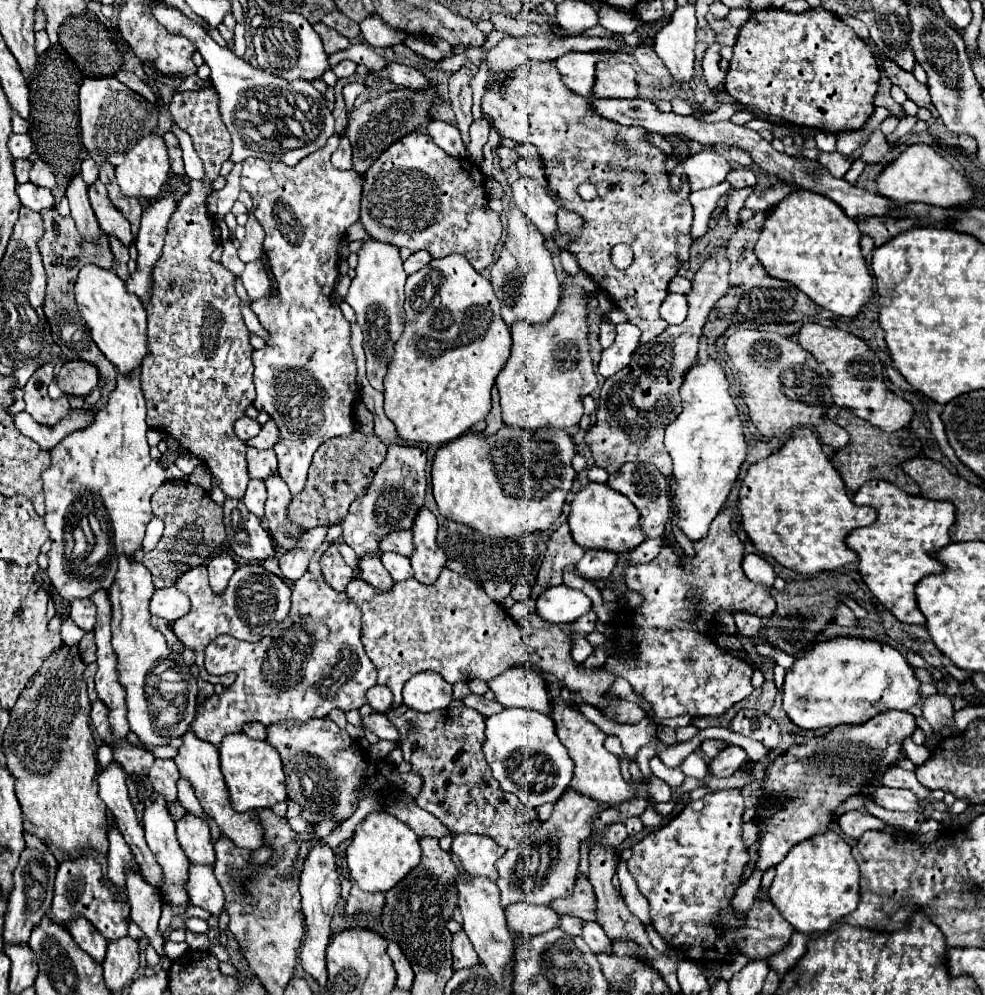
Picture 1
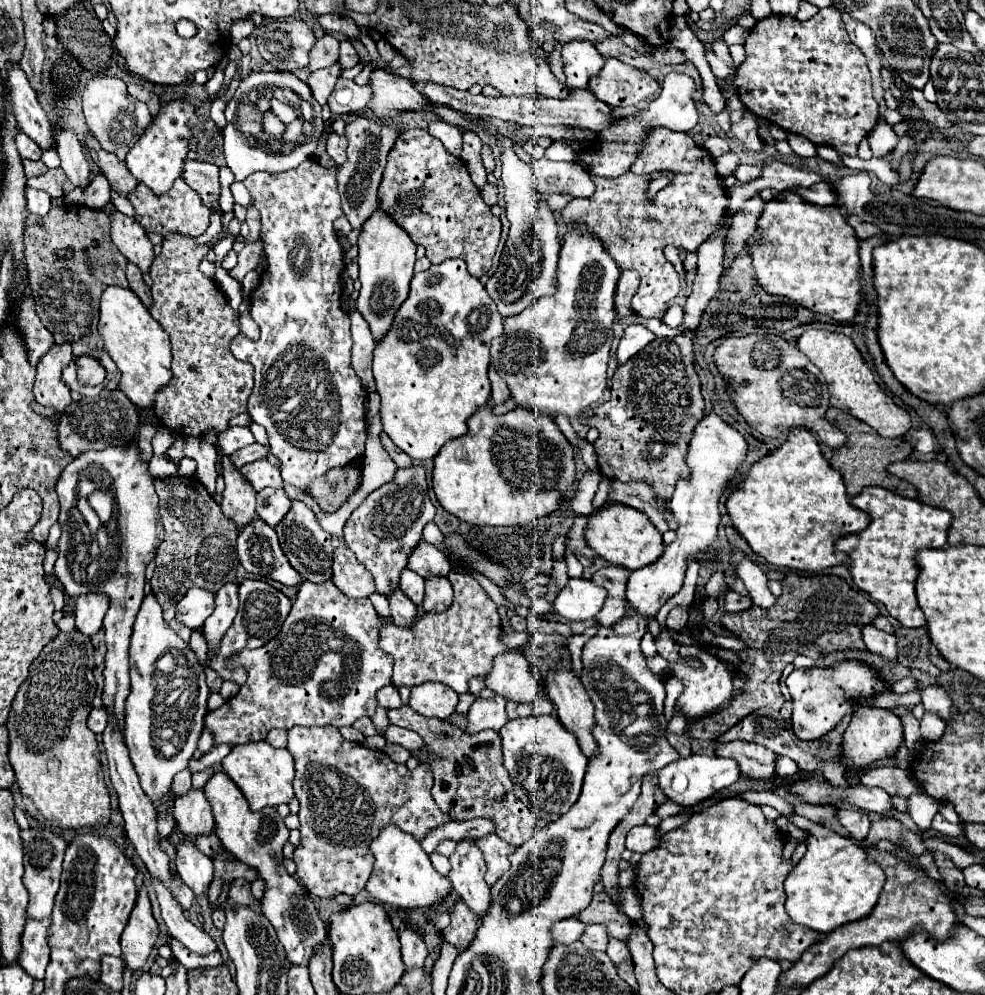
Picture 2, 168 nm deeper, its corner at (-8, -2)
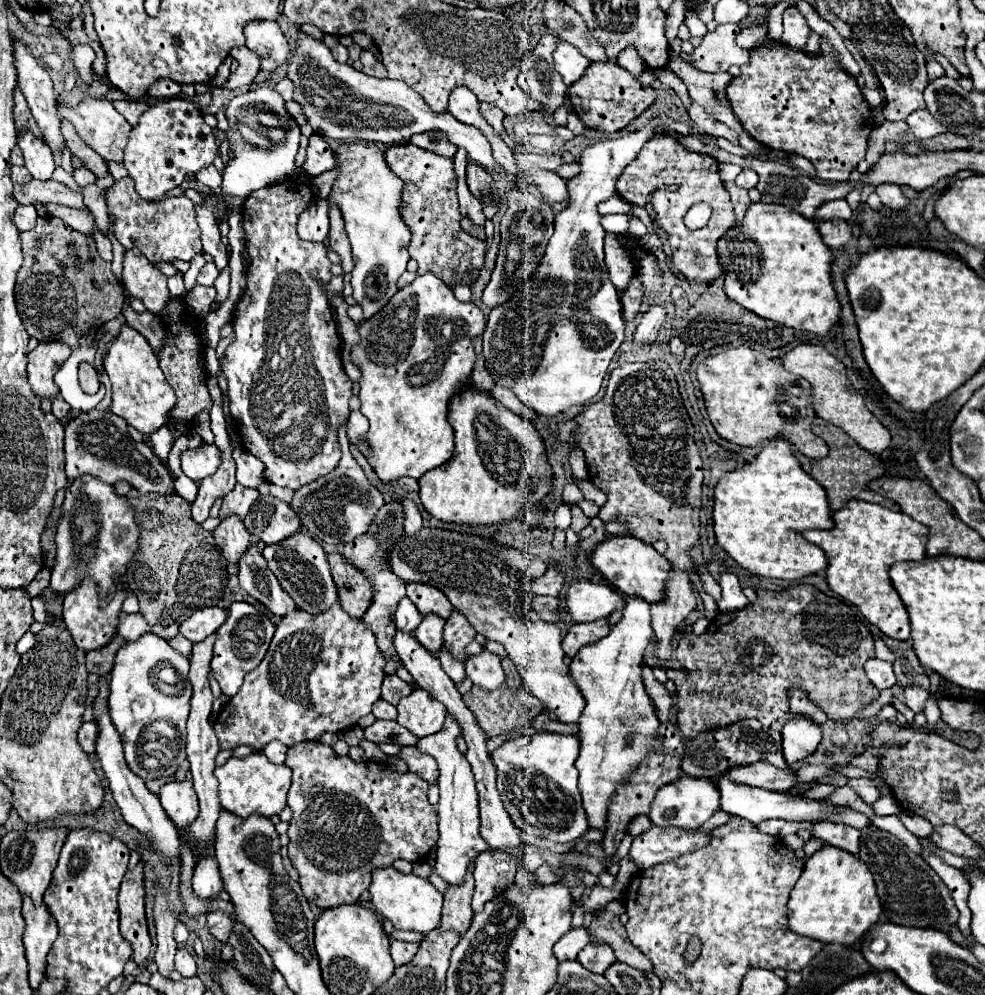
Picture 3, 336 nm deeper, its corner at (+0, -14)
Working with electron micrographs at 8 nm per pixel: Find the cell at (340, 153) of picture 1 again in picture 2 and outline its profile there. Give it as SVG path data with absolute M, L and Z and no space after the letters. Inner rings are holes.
M332 133L332 135L328 137L326 151L328 151L328 155L330 155L338 165L344 163L344 159L346 159L346 147L348 147L348 143L346 143L346 137L344 137L344 135Z

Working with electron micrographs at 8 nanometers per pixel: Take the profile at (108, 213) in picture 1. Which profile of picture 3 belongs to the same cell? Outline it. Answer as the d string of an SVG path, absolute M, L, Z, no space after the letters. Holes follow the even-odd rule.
M136 247L124 253L124 285L152 315L160 317L170 299L166 275L158 271Z

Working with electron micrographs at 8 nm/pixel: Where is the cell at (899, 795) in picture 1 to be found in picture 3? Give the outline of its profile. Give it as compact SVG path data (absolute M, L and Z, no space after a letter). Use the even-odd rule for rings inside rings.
M720 777L714 781L720 791L720 809L728 815L738 815L742 819L748 819L750 823L760 823L766 819L788 819L788 821L818 821L828 809L836 809L832 805L826 805L822 801L812 801L804 797L790 797L786 793L772 793L762 791L756 787L732 783L728 777Z

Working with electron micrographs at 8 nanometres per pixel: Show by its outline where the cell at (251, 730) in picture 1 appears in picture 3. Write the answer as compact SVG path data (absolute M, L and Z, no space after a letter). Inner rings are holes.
M272 741L272 743L268 743L262 751L264 751L264 755L272 761L272 763L284 763L284 759L286 759L286 745L284 743L280 743L280 741Z

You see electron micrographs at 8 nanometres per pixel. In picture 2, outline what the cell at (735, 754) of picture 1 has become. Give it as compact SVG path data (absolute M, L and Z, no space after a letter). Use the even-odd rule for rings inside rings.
M690 755L686 759L680 759L672 765L667 765L658 771L660 789L668 795L668 799L692 807L700 803L702 799L712 797L716 791L730 787L740 779L740 767L736 767L734 759L722 759L722 757L708 757L708 755Z

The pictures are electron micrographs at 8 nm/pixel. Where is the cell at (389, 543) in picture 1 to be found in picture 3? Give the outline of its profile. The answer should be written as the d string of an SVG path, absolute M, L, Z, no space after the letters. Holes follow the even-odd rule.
M410 583L406 585L406 591L408 591L406 597L418 607L422 615L440 615L442 619L448 619L448 615L452 613L452 605L448 603L448 597L436 587Z

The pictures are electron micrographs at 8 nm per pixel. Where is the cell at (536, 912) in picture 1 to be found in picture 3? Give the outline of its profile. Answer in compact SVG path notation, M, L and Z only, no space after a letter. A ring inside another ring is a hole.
M584 927L572 929L564 937L560 937L560 941L554 945L554 955L558 961L576 961L578 953L588 943L590 943L590 939L588 939L588 933Z

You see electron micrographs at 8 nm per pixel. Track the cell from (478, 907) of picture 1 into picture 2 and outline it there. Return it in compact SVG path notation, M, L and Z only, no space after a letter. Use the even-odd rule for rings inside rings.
M474 841L458 843L456 851L450 855L450 863L452 869L448 873L448 879L452 883L452 889L478 915L478 919L484 919L492 907L492 887L484 883L486 863L480 849L476 849Z

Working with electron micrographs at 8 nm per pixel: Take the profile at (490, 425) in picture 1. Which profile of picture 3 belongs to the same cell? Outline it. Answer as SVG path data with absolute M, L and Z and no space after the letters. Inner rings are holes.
M482 337L474 339L474 351L476 351L476 365L472 369L472 385L476 385L482 391L490 391L494 387L494 381L490 377L490 373L484 369L484 357L482 357Z

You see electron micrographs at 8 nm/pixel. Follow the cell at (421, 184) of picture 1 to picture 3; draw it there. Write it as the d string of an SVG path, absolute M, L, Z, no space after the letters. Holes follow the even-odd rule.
M410 143L392 145L386 151L388 167L404 181L404 219L412 229L410 257L418 263L418 275L434 273L446 283L470 285L470 269L484 267L486 243L464 233L456 197L456 173L452 159L428 153Z

